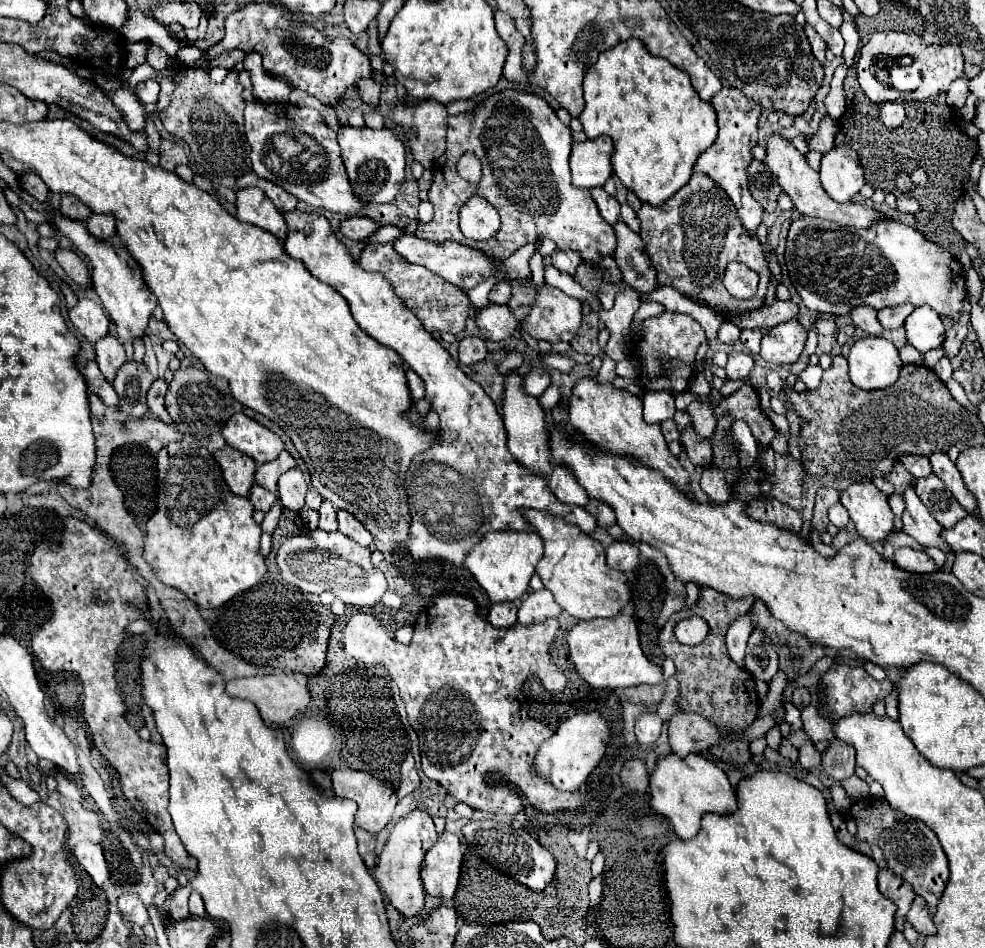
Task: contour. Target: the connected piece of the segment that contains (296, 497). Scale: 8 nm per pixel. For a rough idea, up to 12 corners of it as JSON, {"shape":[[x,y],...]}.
{"shape":[[300,468],[286,470],[278,480],[284,508],[304,506],[308,484]]}

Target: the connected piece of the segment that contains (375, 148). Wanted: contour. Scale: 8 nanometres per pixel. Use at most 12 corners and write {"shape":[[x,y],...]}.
{"shape":[[390,128],[338,132],[354,194],[392,202],[406,148]]}

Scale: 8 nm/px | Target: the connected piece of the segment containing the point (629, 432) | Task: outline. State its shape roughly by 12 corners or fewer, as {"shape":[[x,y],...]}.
{"shape":[[598,378],[572,388],[570,424],[598,448],[630,454],[688,492],[642,400]]}

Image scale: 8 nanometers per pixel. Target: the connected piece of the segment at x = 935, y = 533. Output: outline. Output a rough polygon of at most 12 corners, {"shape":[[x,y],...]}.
{"shape":[[908,486],[904,532],[922,546],[946,550],[942,526]]}

